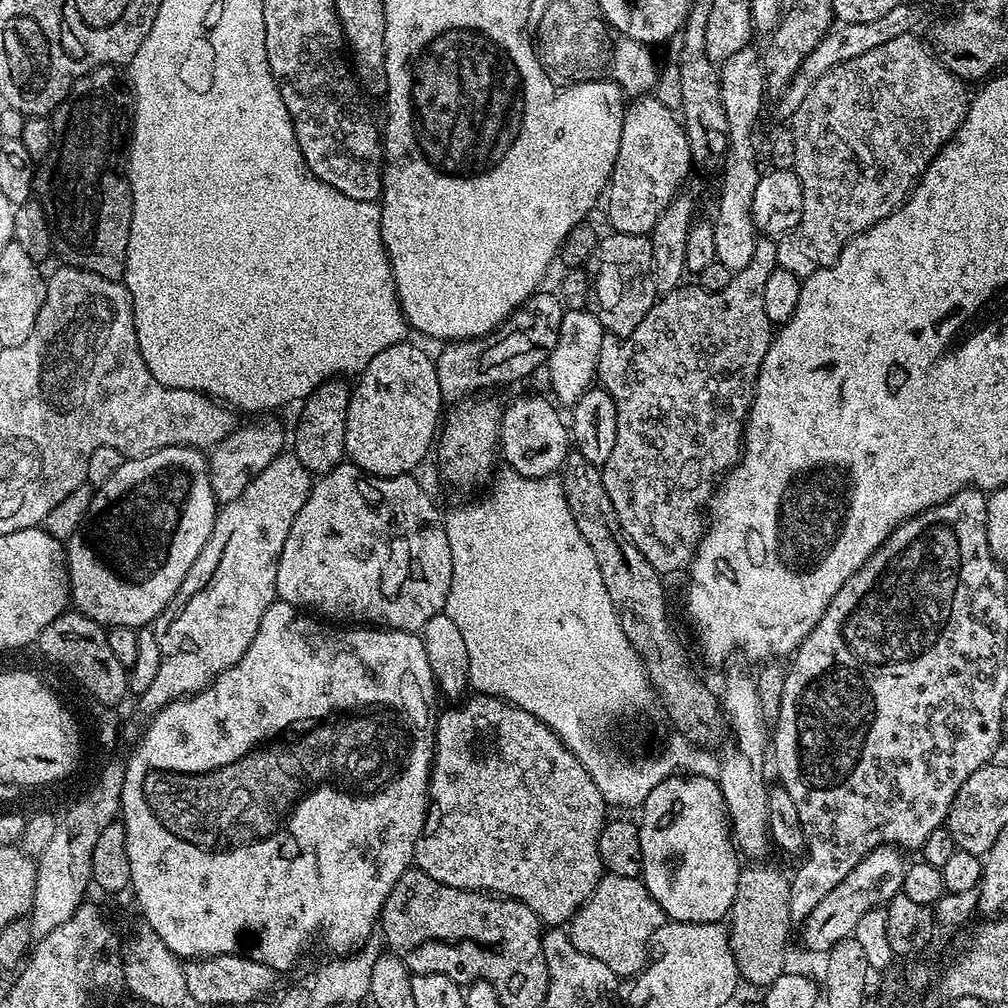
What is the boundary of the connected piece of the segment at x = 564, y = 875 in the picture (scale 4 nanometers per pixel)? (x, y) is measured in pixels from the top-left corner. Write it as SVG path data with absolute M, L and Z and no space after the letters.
M479 694L469 695L455 706L457 708L448 708L445 712L443 709L436 721L436 746L432 749L432 775L428 782L428 816L416 843L415 867L421 868L423 872L430 874L430 878L446 886L479 890L522 902L530 906L530 910L534 910L541 925L567 925L588 901L602 875L598 854L598 838L606 823L606 805L602 790L598 790L594 778L590 778L586 766L582 766L579 758L562 743L559 736L552 733L551 728L534 718L534 714L526 714L526 710L499 700L496 696Z

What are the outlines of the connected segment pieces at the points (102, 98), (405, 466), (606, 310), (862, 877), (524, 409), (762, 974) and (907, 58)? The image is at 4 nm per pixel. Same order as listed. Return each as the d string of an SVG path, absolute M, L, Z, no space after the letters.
M103 64L100 68L95 68L86 73L82 78L74 82L71 92L55 112L51 113L52 121L52 145L47 156L39 161L36 178L34 181L34 196L40 201L44 208L44 213L48 219L48 225L52 231L52 247L55 255L61 256L63 263L69 268L81 268L87 272L98 274L107 280L123 281L126 270L126 254L128 253L128 243L130 242L130 222L132 221L132 191L128 185L128 165L126 163L126 141L130 136L130 125L134 119L134 96L129 85L120 77L121 69L111 64Z
M401 342L382 350L382 354L374 354L370 366L359 373L357 380L360 381L354 384L348 398L344 447L347 459L369 476L407 476L415 473L415 468L423 462L424 455L427 452L429 455L442 420L435 359L431 355L427 356L418 345Z
M612 232L601 239L592 255L591 263L600 264L596 274L591 277L591 299L596 300L594 311L605 333L614 336L629 336L646 318L652 305L658 299L658 293L652 277L652 242L648 236L635 236Z
M885 846L870 850L822 902L802 921L804 928L804 944L812 952L826 954L838 942L842 942L847 936L852 935L854 926L868 910L887 905L888 901L896 897L903 886L903 878L906 869L904 862L905 853L895 846Z
M516 396L509 404L503 405L500 413L499 455L507 467L528 478L557 475L564 467L570 451L569 425L565 417L564 420L560 417L561 409L545 396Z
M752 862L741 867L738 890L728 913L727 930L730 950L736 959L741 981L767 989L786 971L788 934L793 928L790 918L790 880L768 862Z
M916 34L890 38L890 42L884 43L883 46L877 46L874 50L866 50L866 54L858 54L858 58L850 58L850 62L842 62L838 66L834 66L826 74L822 74L822 78L818 78L818 82L814 82L814 87L810 89L810 94L806 94L802 106L798 106L798 110L790 117L790 127L794 134L792 168L798 182L802 182L802 218L798 231L806 238L806 242L810 242L810 246L814 246L817 265L831 266L838 258L840 251L858 233L866 231L882 218L886 218L908 199L932 159L944 147L946 141L955 136L958 126L964 121L964 115L968 113L970 103L968 88L969 85L965 81L955 76L950 70L946 70L944 63L936 59L931 47L925 41L923 44Z

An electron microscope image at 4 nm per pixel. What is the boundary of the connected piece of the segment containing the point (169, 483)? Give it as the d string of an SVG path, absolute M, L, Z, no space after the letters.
M170 446L145 456L125 459L124 464L118 466L118 470L114 470L114 475L111 478L106 478L106 482L95 489L87 516L78 526L78 530L74 530L74 534L66 542L70 600L75 611L82 613L83 616L94 622L103 624L105 629L126 626L139 630L151 625L156 617L162 614L162 610L166 610L166 606L182 586L182 578L186 578L186 570L190 570L190 566L194 566L194 558L198 558L198 554L202 554L202 546L206 546L206 538L210 538L210 530L216 521L217 511L218 501L208 477L208 456L201 449Z

